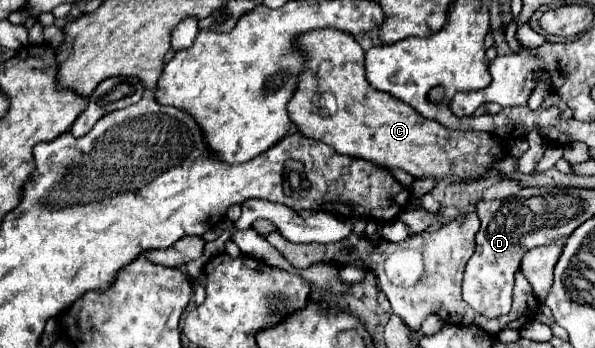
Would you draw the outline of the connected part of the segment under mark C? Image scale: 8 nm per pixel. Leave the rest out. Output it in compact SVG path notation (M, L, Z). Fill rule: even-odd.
M312 30L306 32L304 36L298 38L298 46L306 52L306 72L302 72L298 80L298 90L288 102L288 112L290 120L298 126L298 130L314 140L322 140L324 144L332 146L338 154L352 156L352 158L364 158L370 160L382 168L400 168L414 178L454 178L456 182L468 182L468 180L480 180L484 178L486 172L490 172L496 162L504 160L508 156L508 146L504 140L488 134L488 132L460 132L460 130L450 130L436 120L426 120L424 116L416 114L408 104L402 100L384 94L366 80L364 72L364 50L360 44L354 40L354 36L340 32L340 30ZM324 92L330 92L336 100L336 110L334 114L324 114L320 112L322 108L318 106L318 100Z

